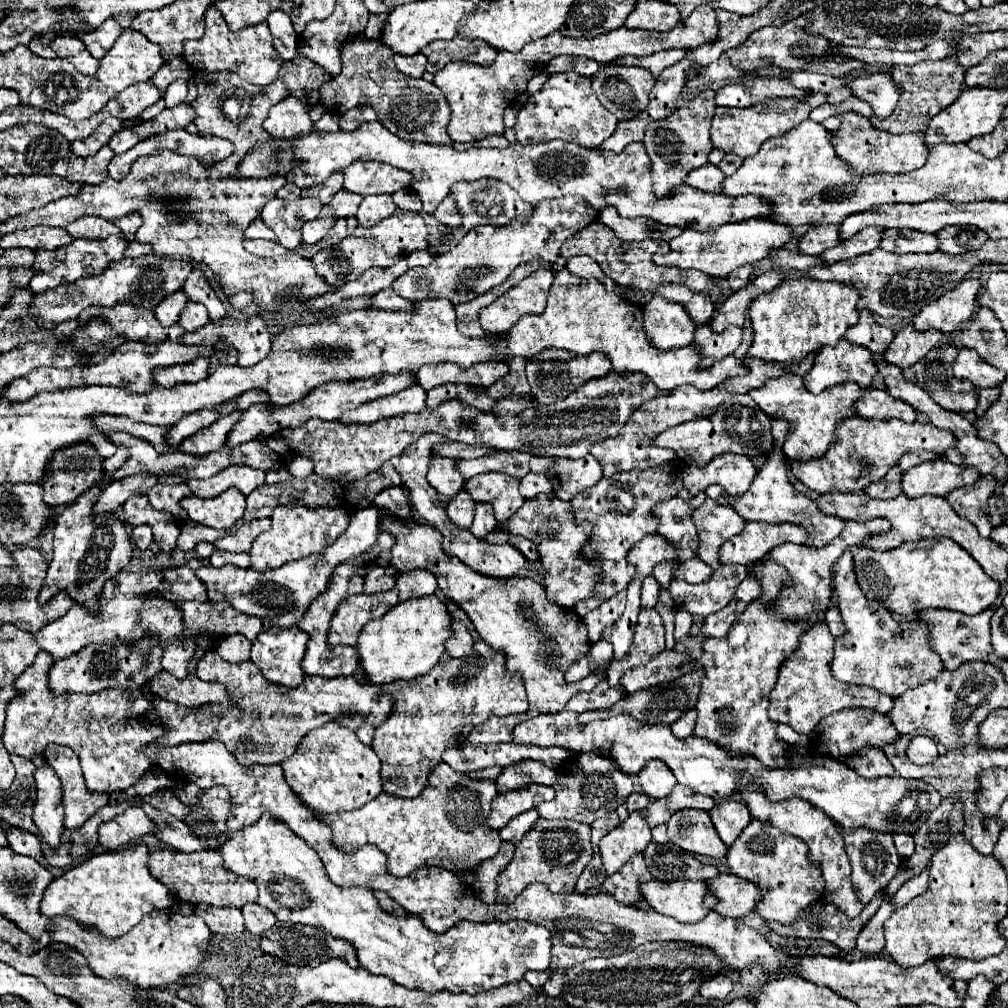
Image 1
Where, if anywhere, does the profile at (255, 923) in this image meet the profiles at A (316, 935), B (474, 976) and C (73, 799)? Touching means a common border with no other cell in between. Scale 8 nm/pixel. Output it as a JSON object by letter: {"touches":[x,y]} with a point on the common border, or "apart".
{"A":{"touches":[269,928]},"B":{"touches":[267,908]},"C":"apart"}

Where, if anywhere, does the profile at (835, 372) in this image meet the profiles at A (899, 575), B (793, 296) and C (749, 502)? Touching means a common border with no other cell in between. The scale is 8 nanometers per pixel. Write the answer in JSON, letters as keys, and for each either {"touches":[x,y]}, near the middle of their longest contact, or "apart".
{"A":"apart","B":{"touches":[829,345]},"C":"apart"}

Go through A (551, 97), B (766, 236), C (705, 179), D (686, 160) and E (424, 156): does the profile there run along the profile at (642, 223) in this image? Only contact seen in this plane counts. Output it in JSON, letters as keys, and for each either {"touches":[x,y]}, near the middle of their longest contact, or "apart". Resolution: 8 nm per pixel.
{"A":"apart","B":{"touches":[675,236]},"C":"apart","D":"apart","E":{"touches":[640,216]}}

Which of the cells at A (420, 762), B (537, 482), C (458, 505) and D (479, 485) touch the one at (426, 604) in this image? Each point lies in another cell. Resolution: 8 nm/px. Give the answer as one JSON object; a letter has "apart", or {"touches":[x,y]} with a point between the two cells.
{"A":{"touches":[410,677]},"B":"apart","C":"apart","D":"apart"}

